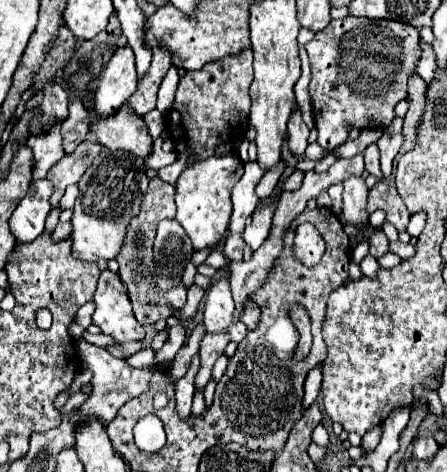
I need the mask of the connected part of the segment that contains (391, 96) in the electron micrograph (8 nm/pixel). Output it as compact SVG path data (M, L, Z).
M337 19L315 33L305 49L313 73L309 93L321 147L335 149L341 145L349 135L349 127L385 129L393 123L395 105L407 97L409 77L417 73L419 41L417 27L389 19Z

